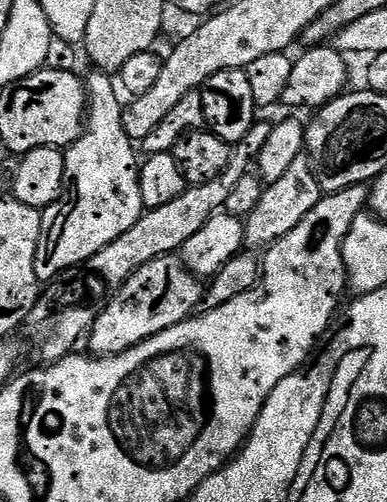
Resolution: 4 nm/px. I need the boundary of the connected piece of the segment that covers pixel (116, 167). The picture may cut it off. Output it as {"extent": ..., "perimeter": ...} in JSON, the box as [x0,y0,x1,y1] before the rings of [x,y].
{"extent":[36,72,144,284],"perimeter":[[[94,72],[90,79],[85,79],[88,113],[84,133],[65,151],[66,184],[61,196],[42,210],[42,235],[36,248],[36,276],[39,283],[46,284],[49,278],[54,278],[73,266],[81,267],[89,258],[96,256],[100,248],[112,244],[116,236],[128,232],[128,228],[132,228],[132,224],[136,224],[136,220],[144,212],[138,179],[140,158],[134,155],[135,143],[124,132],[124,102],[118,99],[120,90],[115,79],[113,82],[110,78],[113,77],[109,73]]]}

